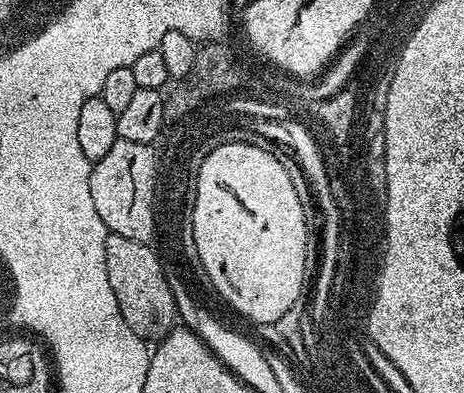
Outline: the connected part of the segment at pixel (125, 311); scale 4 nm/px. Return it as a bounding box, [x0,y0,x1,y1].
[106,234,177,344]

